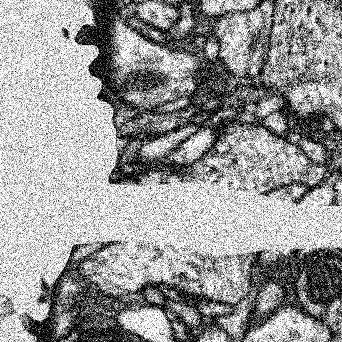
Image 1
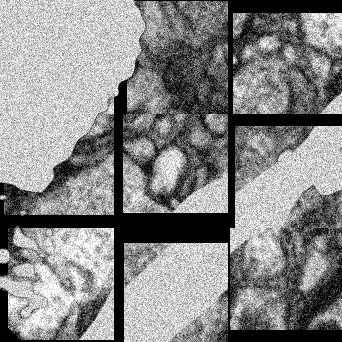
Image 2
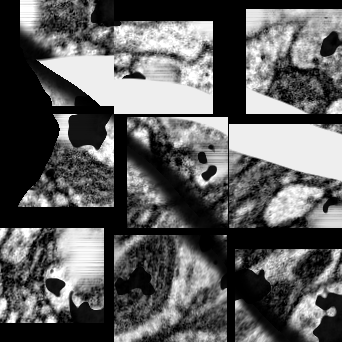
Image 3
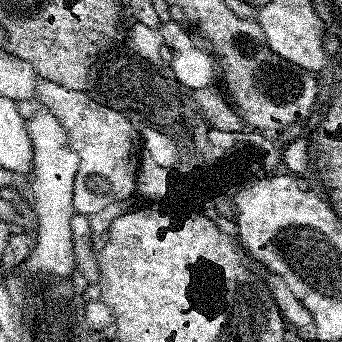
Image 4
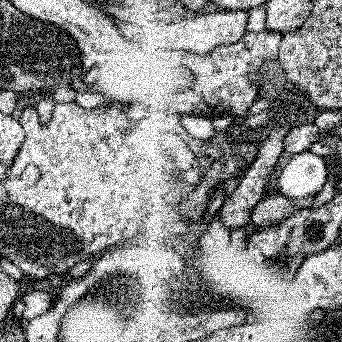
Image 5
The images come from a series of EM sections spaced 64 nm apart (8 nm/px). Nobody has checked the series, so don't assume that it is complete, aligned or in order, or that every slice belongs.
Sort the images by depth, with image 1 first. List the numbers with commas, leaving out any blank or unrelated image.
1, 2, 5, 3, 4

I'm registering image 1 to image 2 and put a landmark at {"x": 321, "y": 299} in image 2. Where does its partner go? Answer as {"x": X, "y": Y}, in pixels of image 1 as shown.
{"x": 126, "y": 339}

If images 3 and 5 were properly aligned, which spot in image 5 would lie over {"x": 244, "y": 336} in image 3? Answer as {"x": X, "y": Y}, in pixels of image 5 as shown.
{"x": 207, "y": 311}

